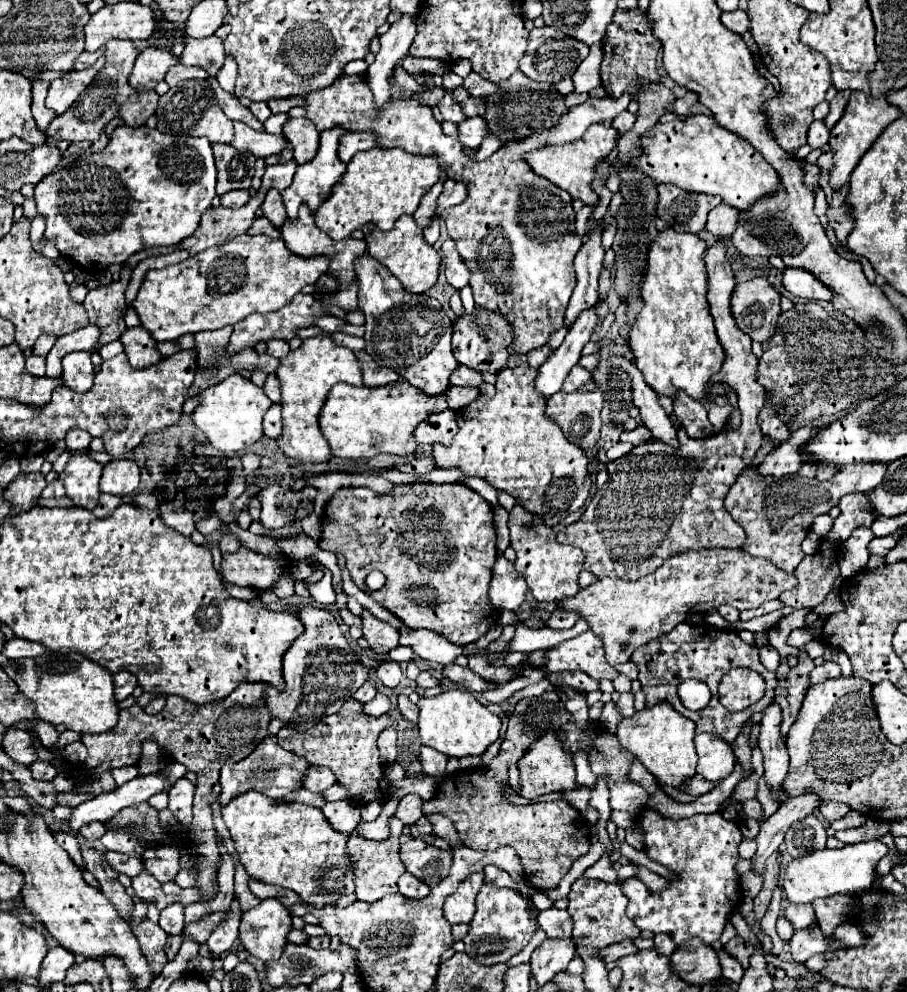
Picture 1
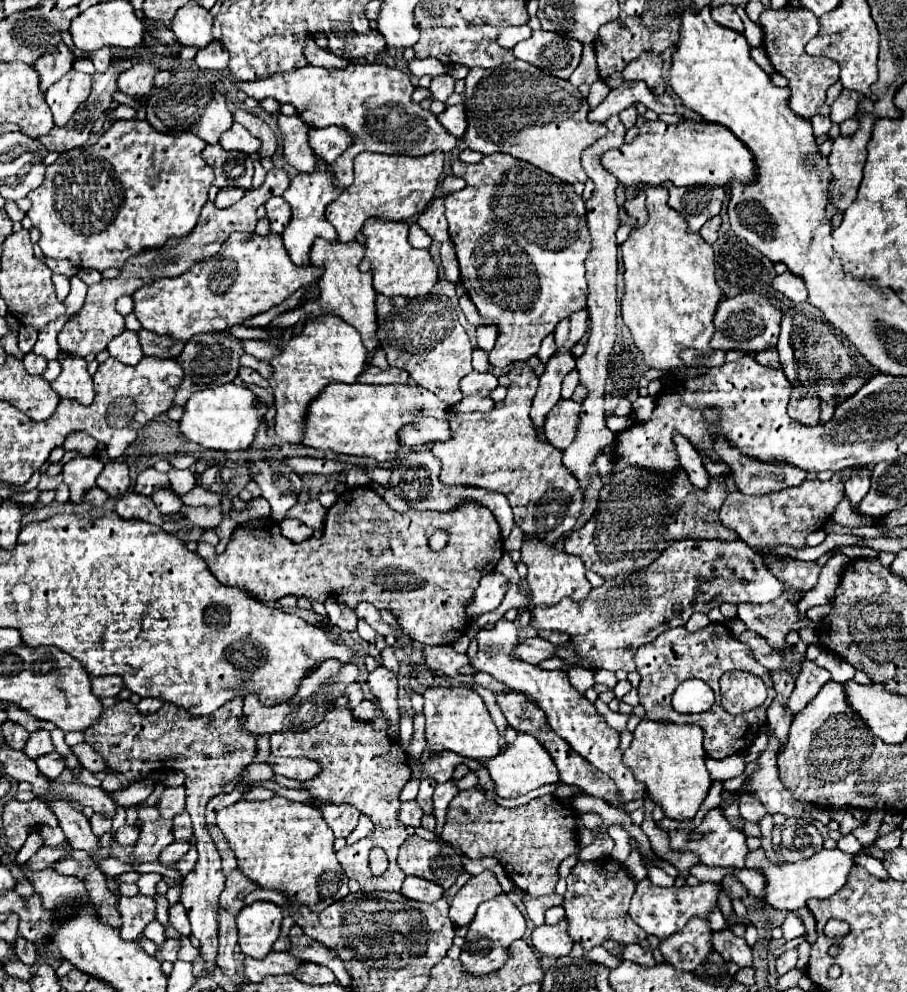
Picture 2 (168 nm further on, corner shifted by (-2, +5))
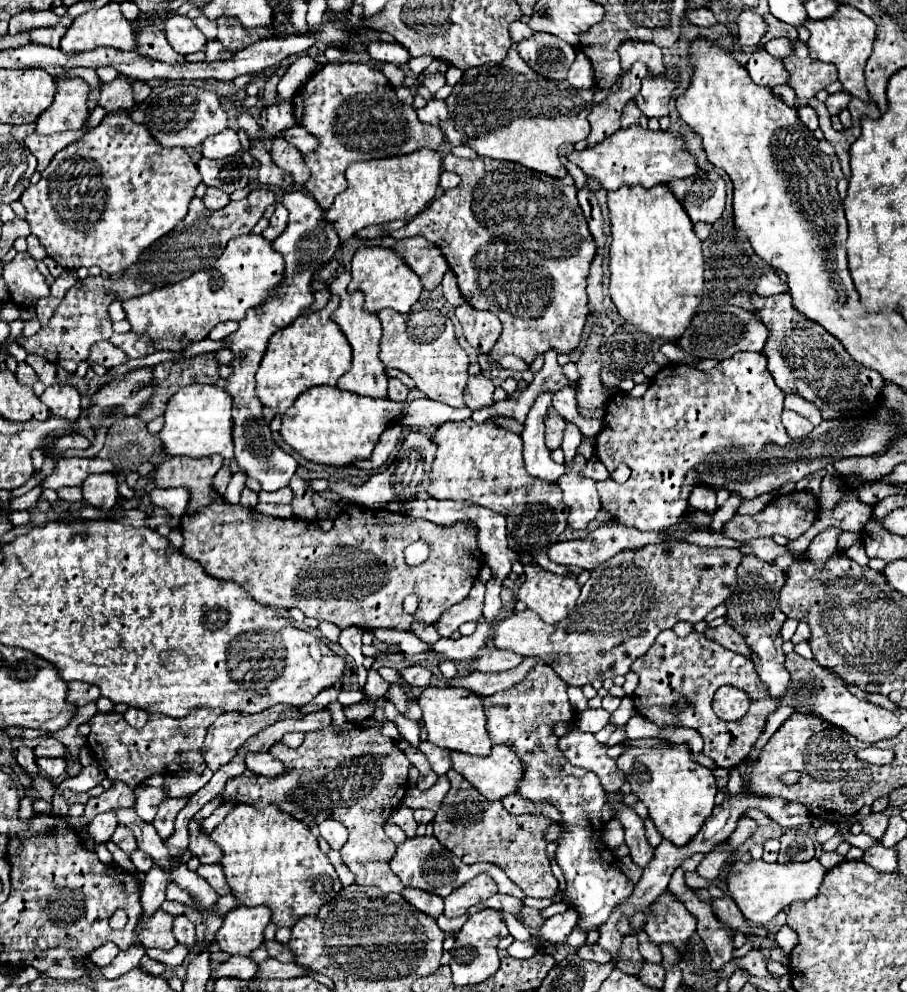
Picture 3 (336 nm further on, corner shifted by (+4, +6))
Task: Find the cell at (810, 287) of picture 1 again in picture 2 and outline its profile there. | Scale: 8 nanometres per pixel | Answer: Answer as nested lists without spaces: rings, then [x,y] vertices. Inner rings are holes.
[[[790,271],[776,275],[772,285],[776,291],[780,291],[790,301],[796,301],[796,303],[806,301],[806,283],[802,283],[802,279],[798,279],[798,275],[790,275]]]

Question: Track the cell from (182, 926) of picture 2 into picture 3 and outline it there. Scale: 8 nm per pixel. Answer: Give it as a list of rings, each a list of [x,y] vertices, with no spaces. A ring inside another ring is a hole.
[[[176,916],[176,918],[174,918],[174,936],[176,936],[178,944],[186,946],[190,952],[192,952],[192,948],[198,944],[194,924],[192,924],[186,916]]]

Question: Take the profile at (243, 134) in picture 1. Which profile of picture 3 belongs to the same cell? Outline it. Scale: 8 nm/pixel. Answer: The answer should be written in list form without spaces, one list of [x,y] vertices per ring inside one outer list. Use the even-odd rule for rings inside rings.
[[[226,128],[220,134],[210,136],[210,138],[204,140],[204,144],[202,144],[202,156],[210,158],[210,160],[220,160],[220,158],[236,154],[238,148],[240,148],[238,134],[234,130]]]

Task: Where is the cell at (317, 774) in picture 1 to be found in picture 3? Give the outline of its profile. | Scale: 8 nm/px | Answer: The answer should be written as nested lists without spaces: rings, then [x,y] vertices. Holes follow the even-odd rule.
[[[250,752],[246,754],[246,768],[254,774],[262,774],[262,776],[280,776],[284,772],[284,766],[272,758],[272,754],[264,754],[264,752]]]

